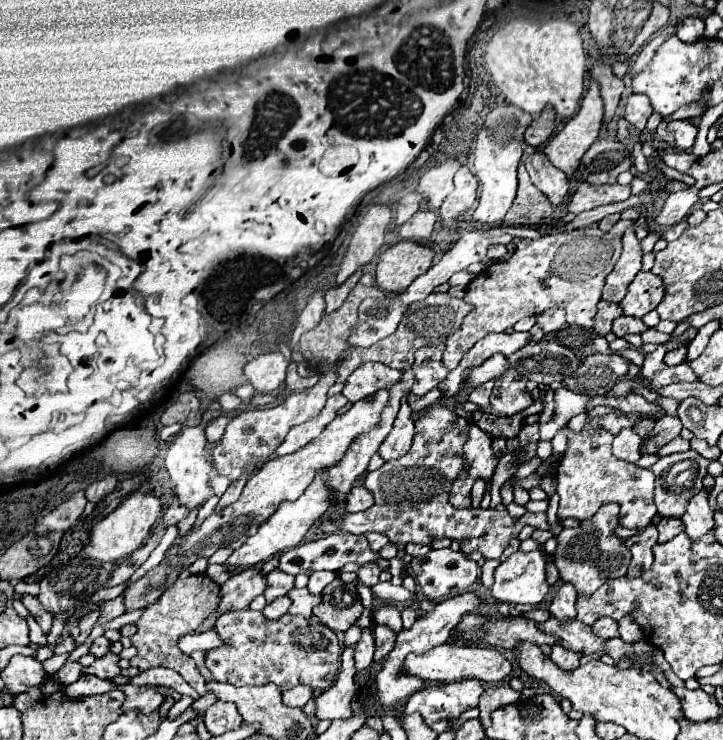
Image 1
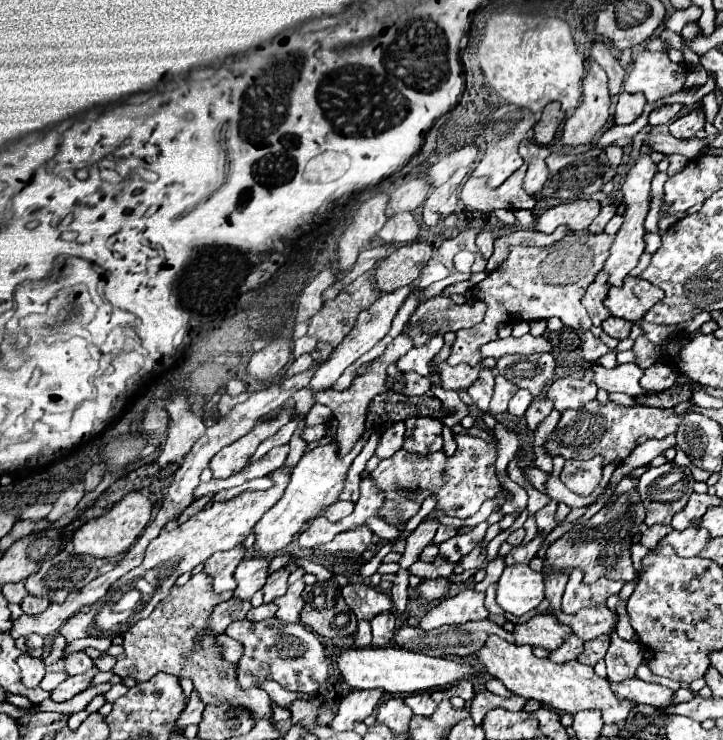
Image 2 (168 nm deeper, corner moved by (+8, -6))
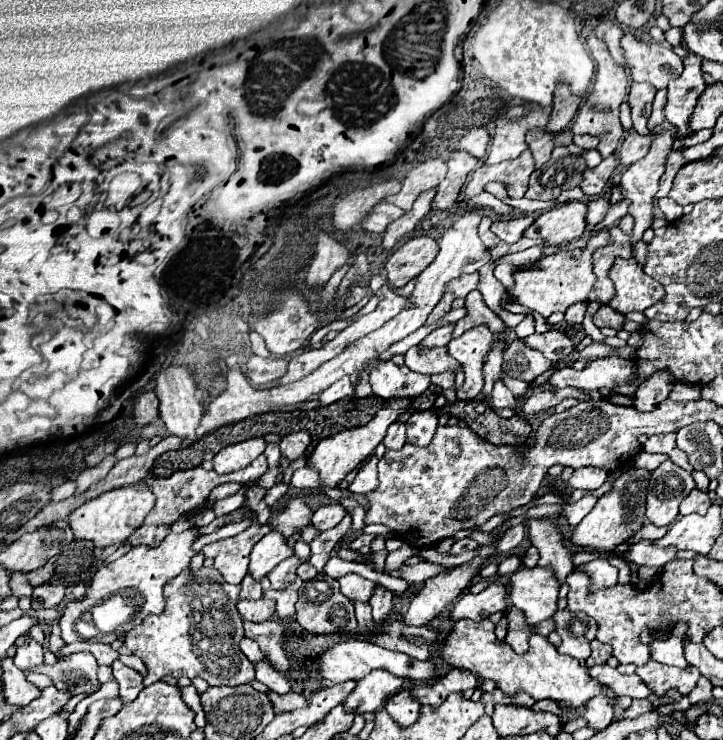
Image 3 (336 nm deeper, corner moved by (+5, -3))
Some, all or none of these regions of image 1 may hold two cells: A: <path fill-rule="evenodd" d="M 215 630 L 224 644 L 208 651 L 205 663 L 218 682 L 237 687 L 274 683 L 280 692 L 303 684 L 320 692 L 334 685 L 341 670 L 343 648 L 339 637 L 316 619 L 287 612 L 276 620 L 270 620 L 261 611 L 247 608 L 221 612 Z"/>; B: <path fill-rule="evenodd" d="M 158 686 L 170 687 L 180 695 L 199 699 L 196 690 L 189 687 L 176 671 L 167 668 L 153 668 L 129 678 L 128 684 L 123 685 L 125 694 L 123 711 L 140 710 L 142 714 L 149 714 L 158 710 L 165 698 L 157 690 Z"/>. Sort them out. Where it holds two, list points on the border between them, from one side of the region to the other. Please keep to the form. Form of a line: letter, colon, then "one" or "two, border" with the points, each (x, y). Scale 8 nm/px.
A: one
B: two, border (128, 684), (153, 684), (157, 687)

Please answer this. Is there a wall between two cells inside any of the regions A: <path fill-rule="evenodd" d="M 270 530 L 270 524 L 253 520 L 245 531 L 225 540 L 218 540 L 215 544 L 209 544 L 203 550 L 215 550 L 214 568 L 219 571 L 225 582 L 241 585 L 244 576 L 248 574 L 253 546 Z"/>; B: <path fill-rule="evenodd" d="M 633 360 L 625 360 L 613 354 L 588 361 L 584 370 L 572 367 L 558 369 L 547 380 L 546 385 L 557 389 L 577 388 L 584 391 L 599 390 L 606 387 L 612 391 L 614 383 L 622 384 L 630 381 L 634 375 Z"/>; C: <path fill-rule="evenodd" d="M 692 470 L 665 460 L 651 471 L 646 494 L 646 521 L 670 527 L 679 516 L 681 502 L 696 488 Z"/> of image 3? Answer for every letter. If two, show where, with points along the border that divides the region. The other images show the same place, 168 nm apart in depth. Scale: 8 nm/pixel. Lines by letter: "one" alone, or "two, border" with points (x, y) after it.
A: one
B: one
C: one

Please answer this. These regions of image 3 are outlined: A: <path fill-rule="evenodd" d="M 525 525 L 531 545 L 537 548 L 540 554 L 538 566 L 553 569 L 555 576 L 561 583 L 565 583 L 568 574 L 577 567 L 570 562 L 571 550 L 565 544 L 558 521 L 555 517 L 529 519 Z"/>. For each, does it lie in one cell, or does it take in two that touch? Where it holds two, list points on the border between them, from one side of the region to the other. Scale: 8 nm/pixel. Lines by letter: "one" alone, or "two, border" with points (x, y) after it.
A: one

